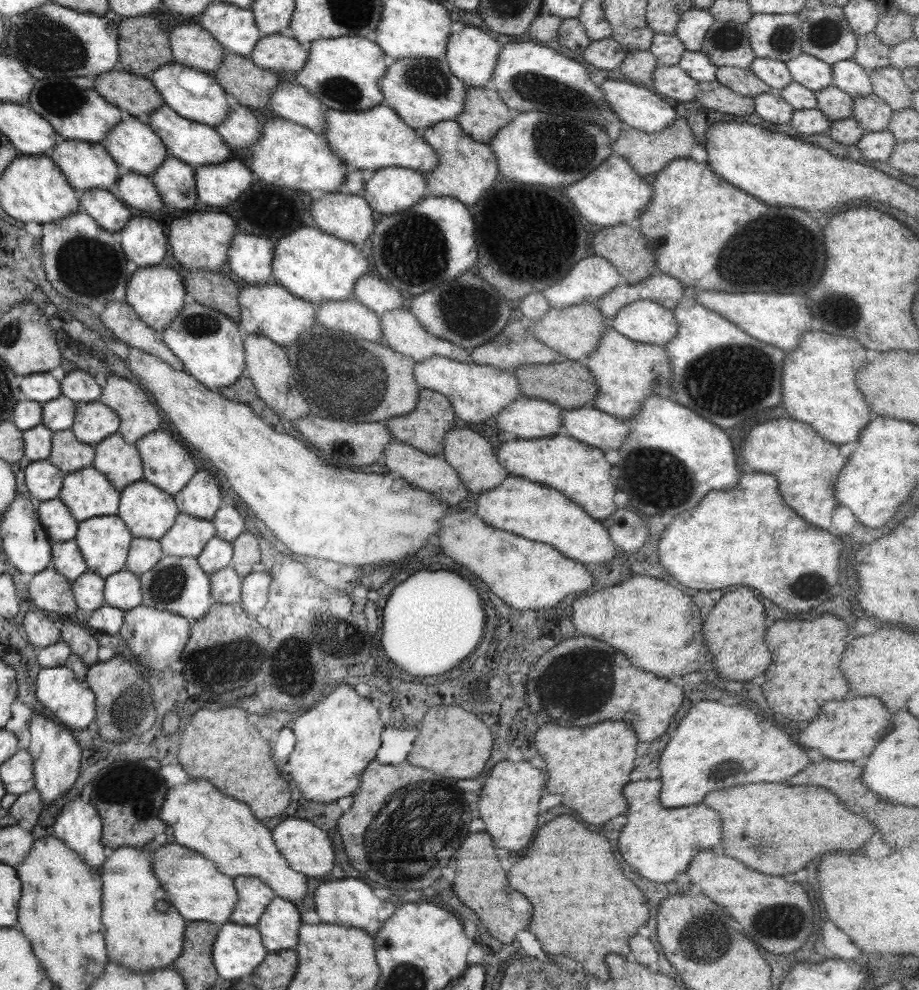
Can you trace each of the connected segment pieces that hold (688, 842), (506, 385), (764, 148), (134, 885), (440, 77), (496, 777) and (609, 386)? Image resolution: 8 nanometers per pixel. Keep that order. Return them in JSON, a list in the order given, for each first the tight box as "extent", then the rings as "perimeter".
[{"extent":[619,780,721,882],"perimeter":[[[641,780],[641,782],[629,782],[623,788],[623,796],[627,800],[627,824],[623,826],[619,834],[619,852],[623,860],[633,866],[641,876],[653,882],[671,882],[675,874],[685,872],[685,866],[697,854],[697,850],[707,850],[721,840],[721,820],[717,812],[709,810],[700,802],[699,805],[685,806],[680,808],[663,808],[659,804],[661,783],[659,780]]]},{"extent":[412,356,520,424],"perimeter":[[[432,356],[416,363],[412,370],[419,388],[432,390],[446,396],[451,403],[458,423],[477,424],[491,416],[497,416],[508,404],[520,398],[519,381],[512,372],[488,365],[454,362],[442,356]]]},{"extent":[705,122,893,210],"perimeter":[[[747,122],[712,123],[705,138],[707,164],[712,172],[769,206],[781,202],[781,206],[801,210],[829,210],[859,198],[871,198],[871,194],[875,202],[891,204],[893,178],[849,158],[835,157],[818,145]]]},{"extent":[99,847,186,971],"perimeter":[[[120,847],[99,866],[102,880],[102,936],[107,958],[131,970],[148,971],[169,967],[182,951],[186,920],[166,900],[165,891],[150,863],[150,852],[138,847]]]},{"extent":[378,57,467,132],"perimeter":[[[444,57],[399,58],[389,61],[385,74],[378,83],[384,98],[382,104],[391,108],[407,126],[418,132],[425,128],[431,128],[441,121],[455,121],[463,110],[463,100],[465,100],[467,89],[466,85],[453,76]]]},{"extent":[477,762,545,850],"perimeter":[[[497,762],[481,790],[477,808],[485,824],[485,832],[491,836],[497,848],[519,850],[529,844],[537,826],[537,802],[541,796],[545,776],[527,762]]]},{"extent":[581,326,672,422],"perimeter":[[[611,326],[605,327],[598,347],[581,362],[595,377],[598,386],[598,393],[591,406],[626,422],[639,414],[642,400],[648,396],[672,398],[672,368],[667,358],[668,354],[663,347],[633,342],[612,330]]]}]

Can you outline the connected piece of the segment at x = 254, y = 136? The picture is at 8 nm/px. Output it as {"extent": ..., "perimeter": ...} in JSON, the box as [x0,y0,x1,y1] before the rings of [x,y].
{"extent":[213,101,262,151],"perimeter":[[[234,101],[229,108],[225,120],[213,128],[229,148],[235,148],[237,151],[243,151],[243,148],[247,150],[259,140],[262,128],[249,108],[240,106]]]}

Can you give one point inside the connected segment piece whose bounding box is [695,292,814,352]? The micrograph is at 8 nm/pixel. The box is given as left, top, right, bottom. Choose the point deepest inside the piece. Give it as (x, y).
(778, 319)

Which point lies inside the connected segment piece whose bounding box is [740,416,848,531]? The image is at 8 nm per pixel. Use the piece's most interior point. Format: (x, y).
(805, 466)

